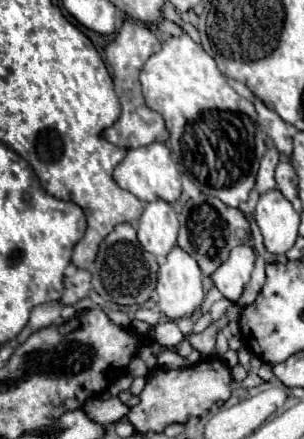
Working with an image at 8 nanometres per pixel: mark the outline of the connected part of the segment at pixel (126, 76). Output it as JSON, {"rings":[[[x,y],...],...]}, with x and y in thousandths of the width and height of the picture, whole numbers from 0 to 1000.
{"rings":[[[411,46],[405,59],[385,68],[372,96],[359,96],[359,105],[345,109],[345,132],[359,150],[372,155],[372,187],[378,187],[378,210],[398,232],[398,260],[372,287],[332,301],[332,310],[378,333],[451,337],[451,333],[477,333],[503,323],[543,323],[556,314],[536,269],[497,246],[484,246],[470,214],[464,214],[464,191],[457,191],[457,164],[470,146],[503,118],[516,118],[516,109],[530,109],[530,96],[516,91],[516,82],[477,55],[438,50],[438,46]]]}

